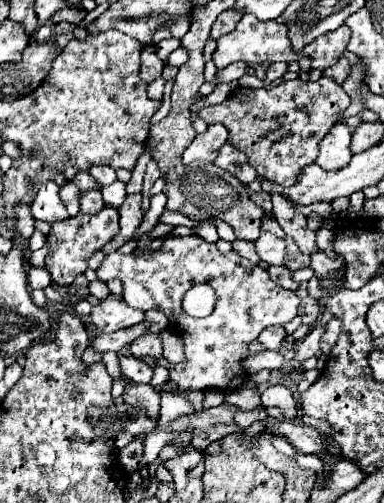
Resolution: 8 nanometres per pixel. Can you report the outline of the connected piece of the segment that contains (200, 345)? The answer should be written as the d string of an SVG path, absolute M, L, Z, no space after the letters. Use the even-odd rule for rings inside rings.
M166 235L162 247L156 249L154 253L150 253L148 257L110 253L105 257L100 268L96 270L96 274L97 278L104 282L120 279L122 287L124 287L122 295L130 307L140 309L140 311L148 311L152 307L152 309L166 313L166 317L174 321L172 325L178 331L182 345L184 345L184 361L170 365L168 371L170 371L170 379L178 383L180 391L186 391L186 389L232 391L236 387L242 387L244 385L242 361L248 357L248 345L254 339L258 339L258 335L266 327L284 325L284 323L292 321L298 315L298 305L300 305L298 295L294 291L288 291L288 289L282 289L280 285L276 285L262 267L250 263L236 251L230 251L224 255L216 249L216 245L202 241L198 235ZM196 283L206 283L216 291L216 309L206 319L190 317L182 309L184 293Z

